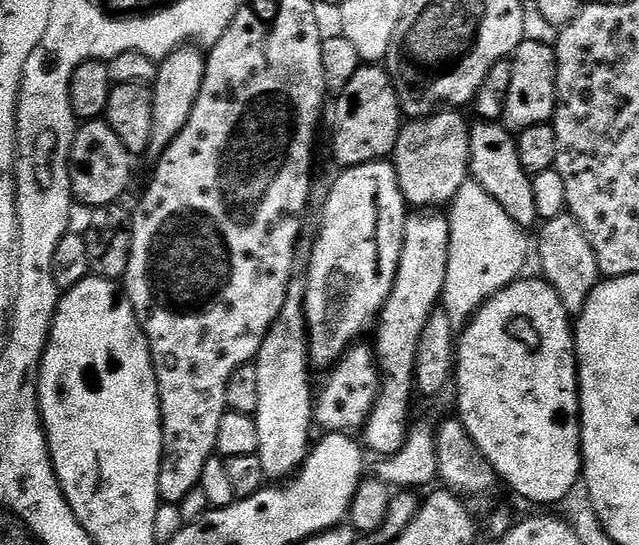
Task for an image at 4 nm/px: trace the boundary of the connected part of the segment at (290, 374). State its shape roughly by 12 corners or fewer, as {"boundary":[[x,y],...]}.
{"boundary":[[305,289],[255,358],[268,480],[304,467],[314,429]]}

